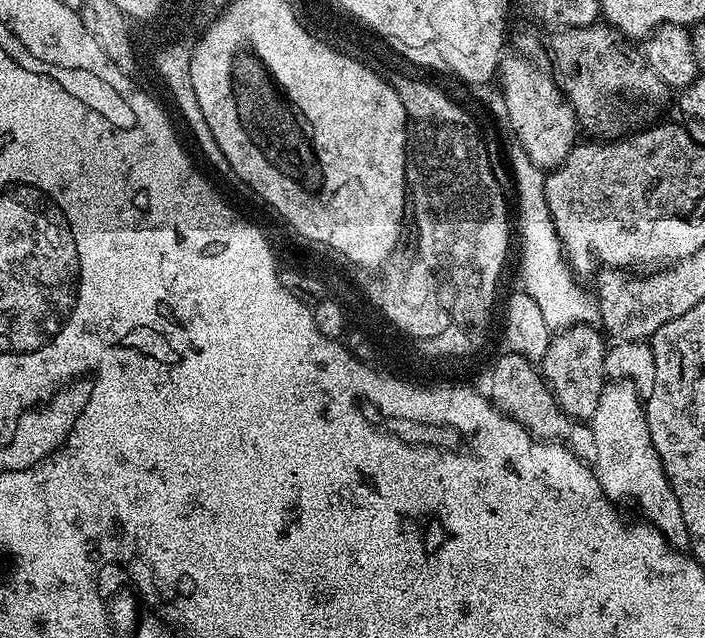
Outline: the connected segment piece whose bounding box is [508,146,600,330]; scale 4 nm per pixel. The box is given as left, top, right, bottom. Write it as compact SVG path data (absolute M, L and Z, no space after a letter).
M512 146L508 152L508 160L512 163L512 176L516 179L516 204L520 207L520 280L524 283L521 284L522 290L530 298L534 298L542 310L544 323L551 330L599 321L600 309L596 307L595 299L589 293L587 296L576 285L577 277L554 230L554 222L546 206L545 173L519 146Z

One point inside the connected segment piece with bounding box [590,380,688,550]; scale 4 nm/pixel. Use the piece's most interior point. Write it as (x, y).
(629, 470)

